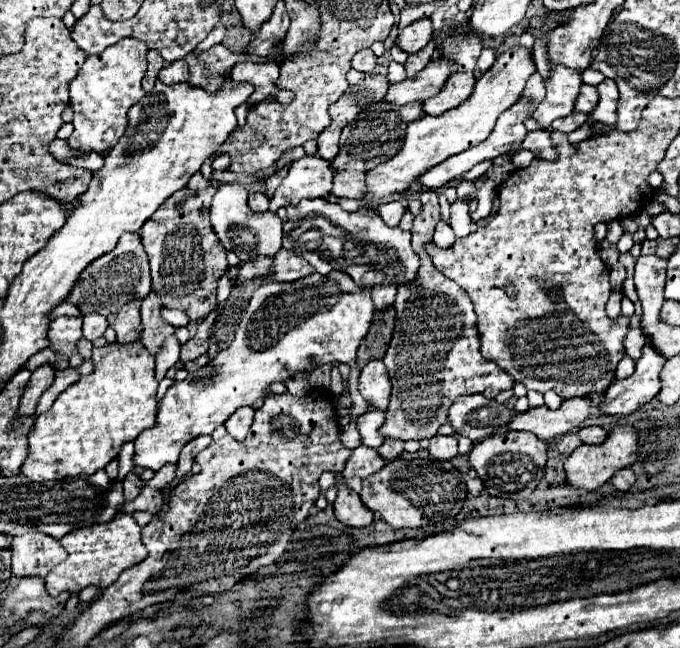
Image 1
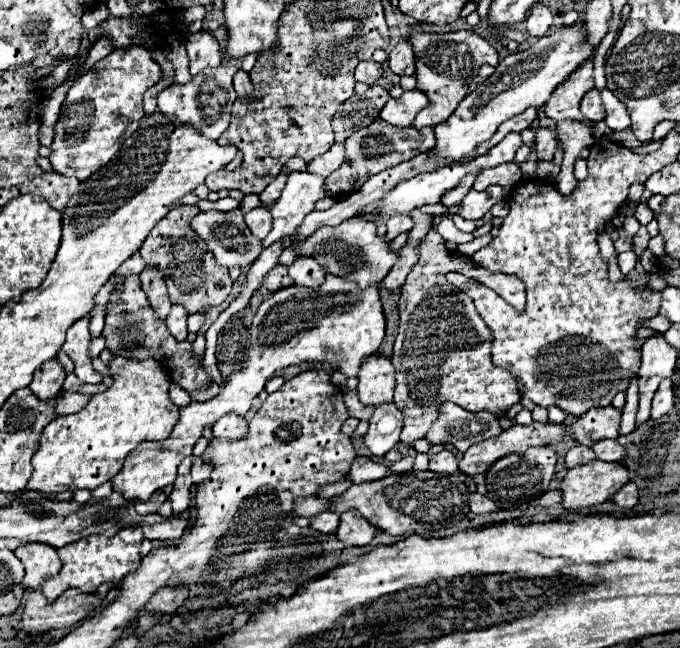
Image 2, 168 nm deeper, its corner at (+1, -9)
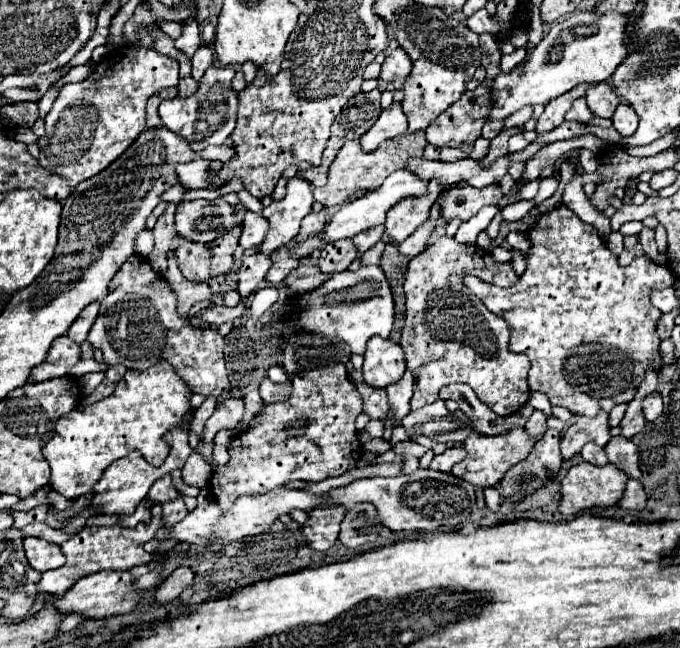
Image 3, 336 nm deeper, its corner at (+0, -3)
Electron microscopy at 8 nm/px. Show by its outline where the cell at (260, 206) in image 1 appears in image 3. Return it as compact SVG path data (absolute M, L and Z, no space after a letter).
M247 212L245 222L243 222L243 234L241 234L239 246L243 250L251 250L251 248L259 246L263 242L263 238L265 238L267 230L269 230L269 222L261 214Z

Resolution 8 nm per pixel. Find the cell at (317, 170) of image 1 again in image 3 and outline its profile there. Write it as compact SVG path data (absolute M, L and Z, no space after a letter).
M291 178L287 184L287 194L279 202L271 202L263 210L263 218L271 224L263 244L261 252L271 254L279 246L291 242L301 228L301 220L311 212L313 206L313 194L311 194L311 184L303 182L301 178Z

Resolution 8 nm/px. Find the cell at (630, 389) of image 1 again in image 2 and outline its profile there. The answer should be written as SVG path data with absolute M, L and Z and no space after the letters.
M612 404L604 408L592 408L572 424L574 440L578 440L578 444L584 446L594 446L598 440L618 438L620 418L622 410L614 408Z

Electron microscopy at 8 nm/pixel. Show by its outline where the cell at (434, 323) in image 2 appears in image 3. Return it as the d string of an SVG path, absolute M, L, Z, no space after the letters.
M441 236L435 240L433 246L427 246L419 256L409 262L405 274L405 296L407 296L407 312L405 312L405 328L401 332L401 346L405 350L407 368L415 374L415 394L411 400L411 410L417 410L425 404L437 400L439 388L449 382L463 382L469 384L477 398L487 404L495 414L509 416L519 412L519 408L529 400L529 358L523 354L515 354L509 350L509 326L505 320L495 318L479 300L477 296L463 284L463 276L467 274L491 274L491 284L497 286L511 286L517 282L517 274L513 272L511 264L497 262L489 250L481 250L479 246L461 246L457 240L449 236Z

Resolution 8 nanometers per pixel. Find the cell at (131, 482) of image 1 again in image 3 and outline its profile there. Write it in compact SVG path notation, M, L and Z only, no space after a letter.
M159 478L159 482L155 482L147 494L147 500L151 502L169 502L169 500L175 500L179 498L181 492L175 488L175 484L171 482L171 478Z

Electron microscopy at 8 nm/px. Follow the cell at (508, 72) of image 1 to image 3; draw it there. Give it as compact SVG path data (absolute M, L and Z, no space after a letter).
M573 12L573 16L565 18L563 22L551 24L551 32L541 40L541 44L533 50L529 56L525 68L515 68L511 74L499 74L493 84L493 108L487 120L505 120L515 110L527 106L527 104L547 104L551 98L557 98L559 94L565 94L573 90L579 84L599 84L611 78L615 68L629 56L629 44L631 34L627 32L629 26L629 14L623 12Z

